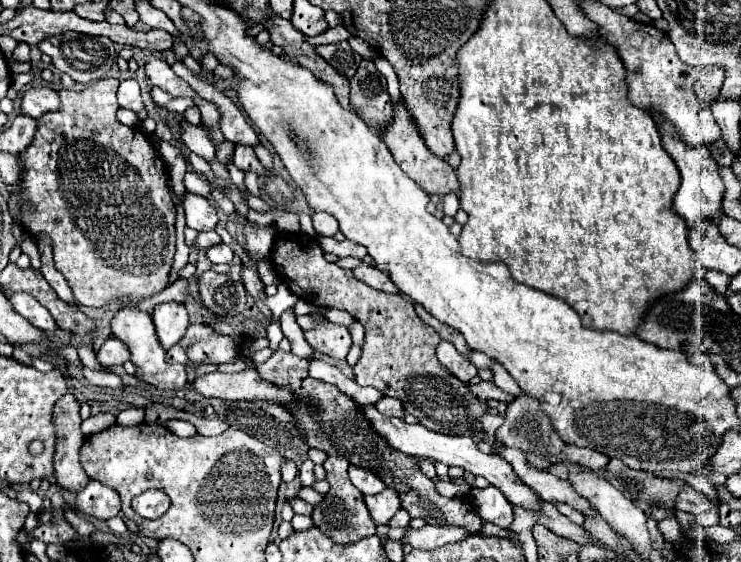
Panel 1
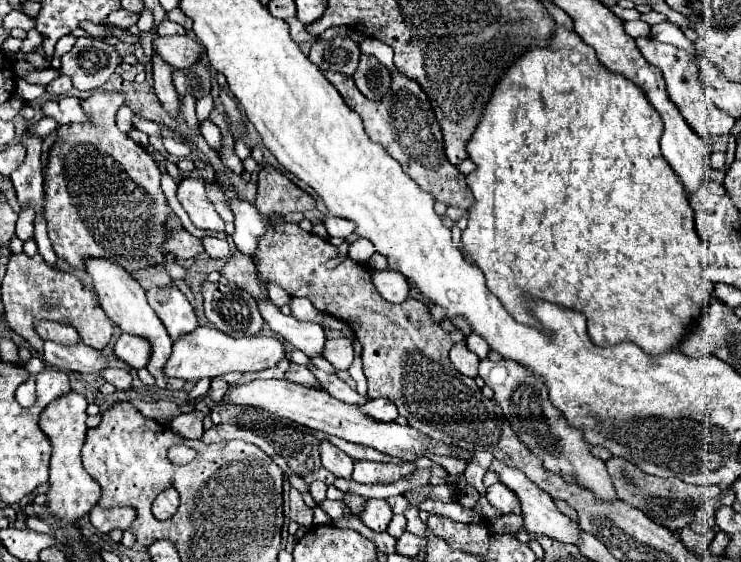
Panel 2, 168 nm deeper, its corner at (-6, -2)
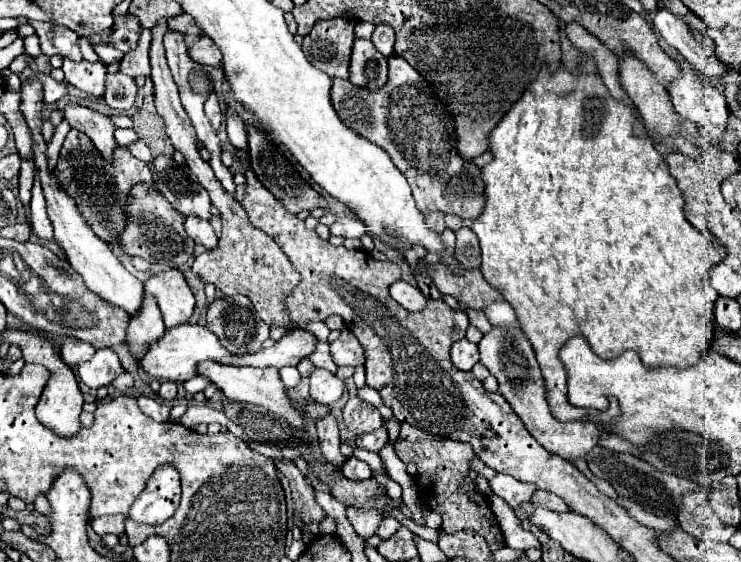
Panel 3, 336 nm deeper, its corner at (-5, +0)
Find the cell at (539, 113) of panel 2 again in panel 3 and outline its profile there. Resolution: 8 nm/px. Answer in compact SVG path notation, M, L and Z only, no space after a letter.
M542 65L538 77L530 83L526 93L520 95L520 99L510 107L510 111L500 119L500 123L490 131L488 147L492 153L492 161L482 167L482 181L484 181L484 197L486 205L478 219L472 221L470 229L476 233L482 249L482 275L488 281L490 287L502 293L502 297L514 307L516 317L520 321L522 331L530 339L536 359L542 369L542 377L548 385L548 399L554 417L560 417L560 421L596 421L600 425L608 423L612 417L618 415L618 403L612 399L610 407L602 415L586 415L582 409L572 407L566 401L566 375L564 365L558 359L558 351L564 345L566 339L574 335L584 335L592 347L592 351L598 351L602 359L612 359L624 353L626 349L632 349L640 355L640 359L648 367L662 367L662 365L674 365L674 367L690 367L698 363L698 359L706 353L710 341L714 339L714 303L718 299L718 293L710 287L708 273L716 265L716 261L722 261L724 249L720 247L720 241L716 241L714 235L702 233L684 217L684 199L682 193L676 187L676 181L668 173L666 161L662 161L662 153L656 149L652 139L648 137L636 137L634 125L636 125L636 113L630 103L624 103L620 99L614 99L604 85L602 77L598 73L586 73L580 69L556 69L550 71L548 65Z

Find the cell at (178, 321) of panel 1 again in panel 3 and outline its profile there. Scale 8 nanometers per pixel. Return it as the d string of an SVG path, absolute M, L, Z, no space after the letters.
M178 269L152 275L144 283L144 295L156 299L166 329L186 323L194 311L194 295Z

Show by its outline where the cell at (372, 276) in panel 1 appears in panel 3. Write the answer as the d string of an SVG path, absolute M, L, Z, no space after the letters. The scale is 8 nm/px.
M394 281L390 285L390 295L408 311L420 311L426 305L426 297L418 287L412 287L408 281Z

